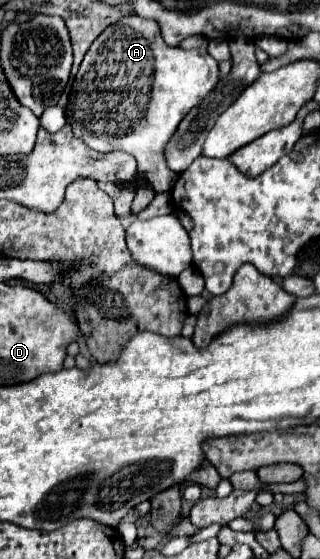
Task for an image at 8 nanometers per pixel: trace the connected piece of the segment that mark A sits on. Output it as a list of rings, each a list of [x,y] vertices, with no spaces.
[[[124,16],[122,20],[110,24],[110,28],[106,28],[86,52],[78,76],[72,84],[72,92],[66,106],[66,120],[74,128],[74,136],[84,140],[92,150],[122,150],[132,154],[138,162],[138,168],[142,168],[144,178],[152,184],[154,192],[170,192],[178,174],[172,172],[166,164],[166,144],[174,136],[182,118],[214,90],[218,80],[218,62],[208,52],[200,54],[198,48],[182,50],[166,46],[160,36],[160,28],[154,20]]]

